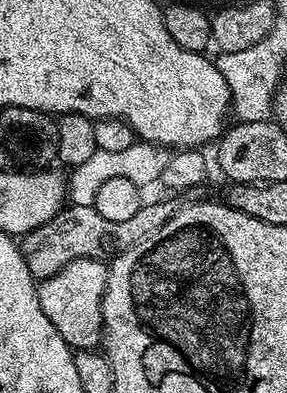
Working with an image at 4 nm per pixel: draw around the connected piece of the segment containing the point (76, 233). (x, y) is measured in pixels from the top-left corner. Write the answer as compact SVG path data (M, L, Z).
M164 199L161 203L145 202L138 209L138 213L134 213L134 217L129 217L126 221L109 221L96 211L95 206L65 206L50 221L46 221L46 225L38 225L38 229L23 236L19 244L22 261L28 266L31 278L43 281L54 277L54 273L70 265L70 261L111 260L159 229L175 213L177 206L177 200L172 199Z

